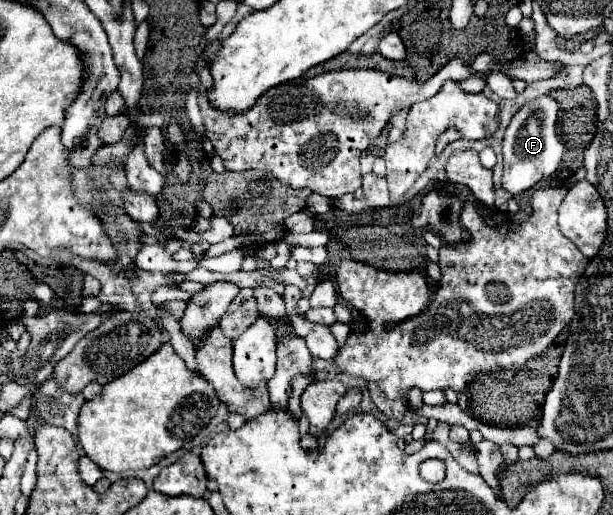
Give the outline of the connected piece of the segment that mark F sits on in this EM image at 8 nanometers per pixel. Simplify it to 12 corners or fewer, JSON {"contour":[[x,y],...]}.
{"contour":[[540,96],[510,120],[502,186],[512,196],[558,168],[558,102]]}

